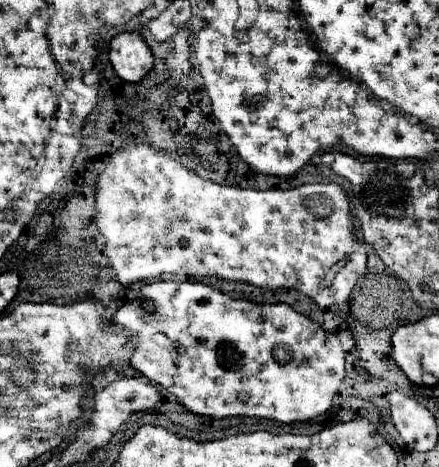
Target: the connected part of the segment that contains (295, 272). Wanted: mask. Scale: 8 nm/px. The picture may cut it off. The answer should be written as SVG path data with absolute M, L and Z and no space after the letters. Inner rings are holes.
M131 142L123 150L113 154L109 166L97 178L95 192L97 192L95 194L95 202L97 202L97 228L107 238L105 254L107 254L113 270L117 274L117 280L123 286L129 286L129 284L133 284L137 280L147 280L151 276L159 276L163 272L195 276L195 278L217 276L217 278L223 278L223 280L247 282L247 284L253 284L253 286L259 286L259 288L267 288L267 290L293 288L293 290L299 290L305 296L313 298L321 308L329 308L329 306L347 302L355 282L367 270L367 248L359 242L359 238L357 238L357 234L353 230L353 216L351 216L351 210L349 210L347 194L343 192L343 188L339 184L303 184L303 186L291 188L291 190L265 190L265 192L245 190L245 188L237 188L237 186L221 186L221 184L215 184L211 180L203 180L201 176L197 176L195 172L187 170L179 162L171 160L165 152L157 152L151 146L147 146L147 144Z

